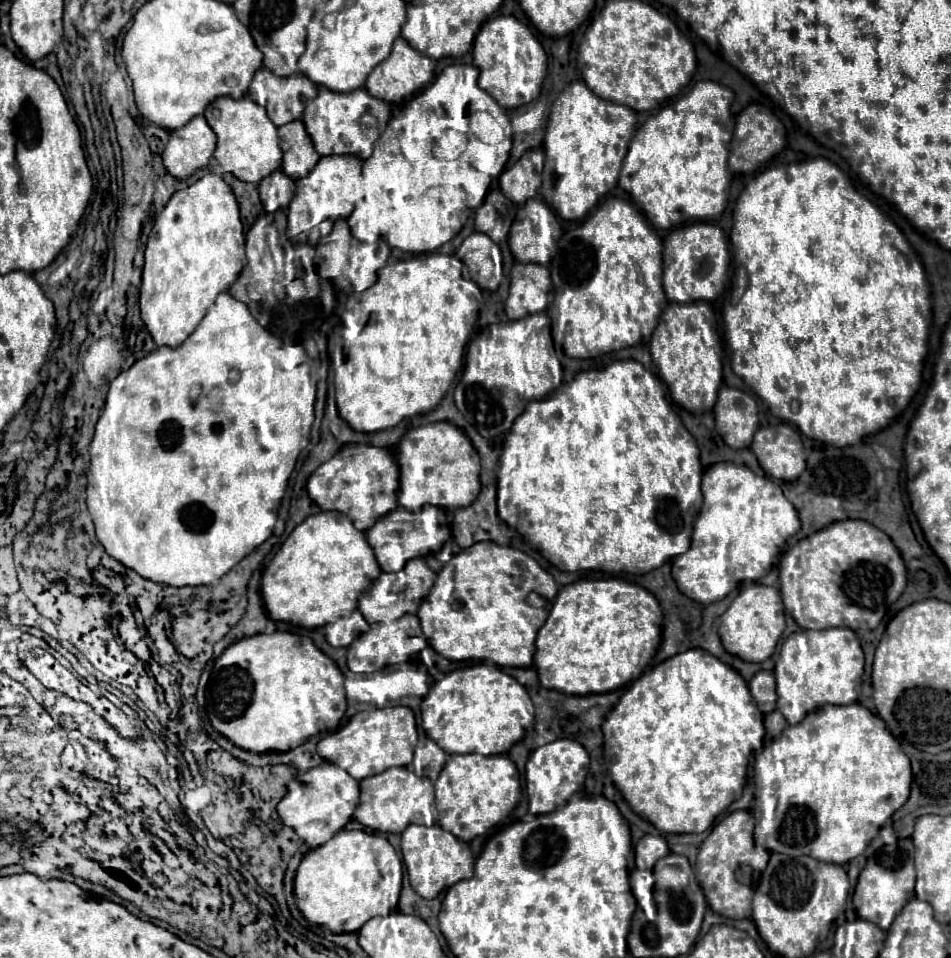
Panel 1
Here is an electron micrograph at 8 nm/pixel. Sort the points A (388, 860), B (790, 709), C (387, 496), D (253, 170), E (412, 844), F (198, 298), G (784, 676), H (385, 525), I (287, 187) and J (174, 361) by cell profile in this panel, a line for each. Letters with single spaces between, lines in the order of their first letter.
A
B G
C
D
E
F
H
I
J

